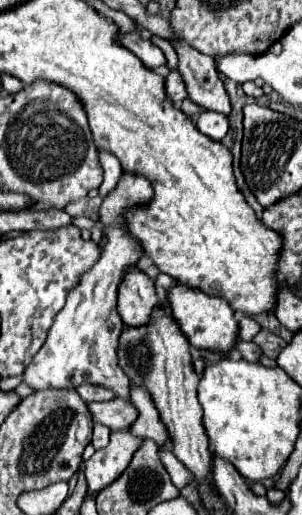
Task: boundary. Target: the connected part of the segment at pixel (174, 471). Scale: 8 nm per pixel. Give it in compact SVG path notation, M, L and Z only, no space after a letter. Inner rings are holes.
M160 451L160 459L164 463L164 467L168 469L170 477L172 477L172 483L178 487L178 489L184 489L186 485L192 483L192 473L188 473L188 469L184 469L184 465L168 451Z

